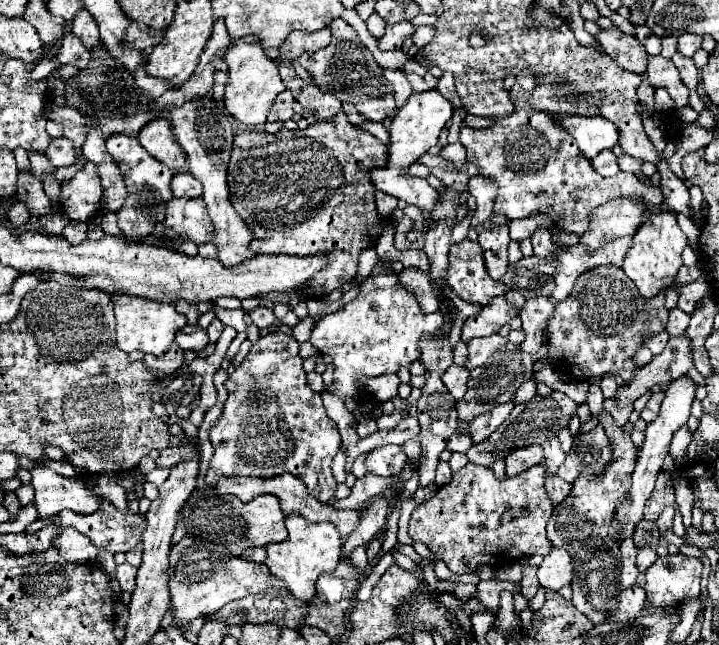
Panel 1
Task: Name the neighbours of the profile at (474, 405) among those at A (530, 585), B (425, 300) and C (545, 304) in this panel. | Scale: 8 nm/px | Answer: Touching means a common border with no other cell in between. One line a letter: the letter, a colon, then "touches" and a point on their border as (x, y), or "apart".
A: apart
B: apart
C: touches (525, 351)

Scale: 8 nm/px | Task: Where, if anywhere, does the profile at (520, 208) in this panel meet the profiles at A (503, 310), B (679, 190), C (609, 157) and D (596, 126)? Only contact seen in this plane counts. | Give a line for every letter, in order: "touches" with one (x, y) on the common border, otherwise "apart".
A: apart
B: touches (662, 195)
C: touches (600, 173)
D: touches (574, 139)

